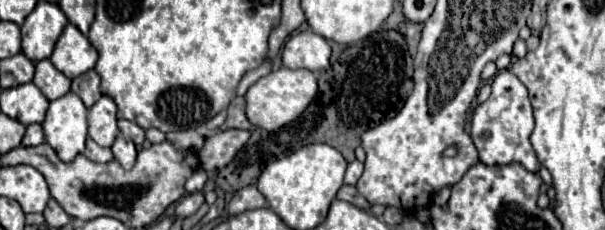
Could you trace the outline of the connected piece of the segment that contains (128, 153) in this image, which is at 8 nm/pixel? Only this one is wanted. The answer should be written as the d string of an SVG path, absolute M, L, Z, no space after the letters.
M122 135L116 137L114 145L112 145L112 153L114 159L124 167L124 169L132 169L136 163L136 147L130 139L124 139Z

